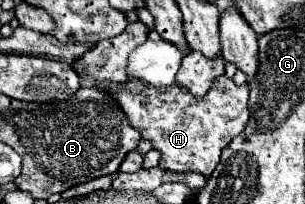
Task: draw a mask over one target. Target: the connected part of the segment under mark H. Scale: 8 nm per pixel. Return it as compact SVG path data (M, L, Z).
M219 76L213 88L203 98L193 98L179 86L151 88L139 80L127 80L127 84L101 84L119 102L127 120L137 128L145 140L153 142L153 148L161 152L159 166L171 172L195 170L205 178L211 176L221 160L221 152L233 136L241 134L249 120L249 86L237 86L231 78Z

